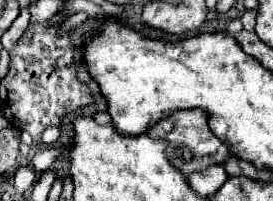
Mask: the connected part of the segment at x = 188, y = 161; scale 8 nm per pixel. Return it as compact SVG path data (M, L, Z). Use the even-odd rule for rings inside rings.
M200 108L180 110L176 114L160 120L154 128L150 128L148 134L154 136L154 138L166 138L168 140L166 156L184 174L192 174L192 172L204 170L204 168L208 168L212 164L224 164L226 158L230 156L228 146L210 132L210 128L208 128L208 112L204 112Z

